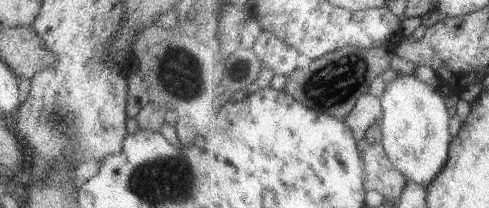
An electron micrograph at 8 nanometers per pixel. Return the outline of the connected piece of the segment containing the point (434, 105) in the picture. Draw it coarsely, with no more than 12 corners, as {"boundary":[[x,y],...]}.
{"boundary":[[412,74],[382,96],[384,145],[410,182],[450,163],[441,87]]}

